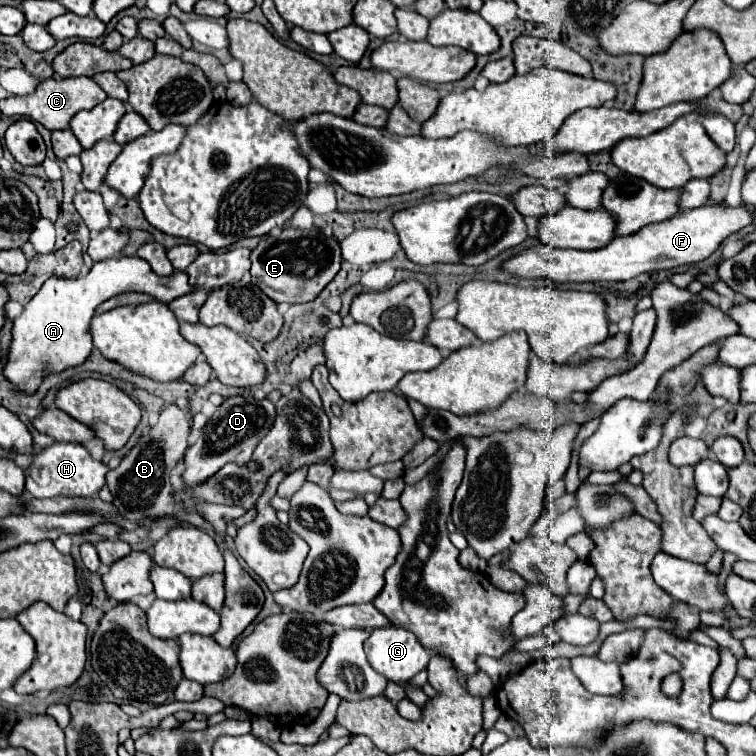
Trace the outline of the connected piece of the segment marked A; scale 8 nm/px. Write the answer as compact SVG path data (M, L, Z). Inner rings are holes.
M112 256L94 264L86 276L54 276L52 280L44 282L34 300L30 300L24 306L24 312L14 320L12 346L4 374L20 390L32 394L40 386L46 370L60 372L68 366L82 364L90 356L90 320L100 302L122 292L142 292L160 302L170 302L172 298L180 298L192 290L194 286L190 286L186 272L174 270L172 276L156 276L156 272L148 268L148 262L140 260L138 256Z

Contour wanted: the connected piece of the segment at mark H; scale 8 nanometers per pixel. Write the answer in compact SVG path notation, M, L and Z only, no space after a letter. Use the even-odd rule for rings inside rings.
M56 442L50 448L34 454L34 460L30 468L26 470L26 490L34 498L56 498L56 496L96 496L104 484L106 484L106 474L110 468L94 458L90 458L90 452L82 444L74 442Z

